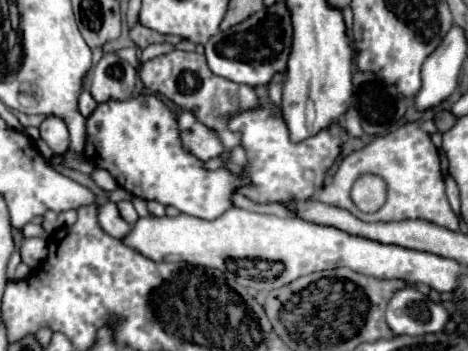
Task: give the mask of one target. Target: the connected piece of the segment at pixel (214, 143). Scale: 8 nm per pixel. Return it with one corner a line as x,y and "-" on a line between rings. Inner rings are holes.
182,112
178,116
178,130
184,150
202,162
216,158
224,152
224,146
220,146
220,138
216,138
212,130
208,130
202,122
198,122
194,114

